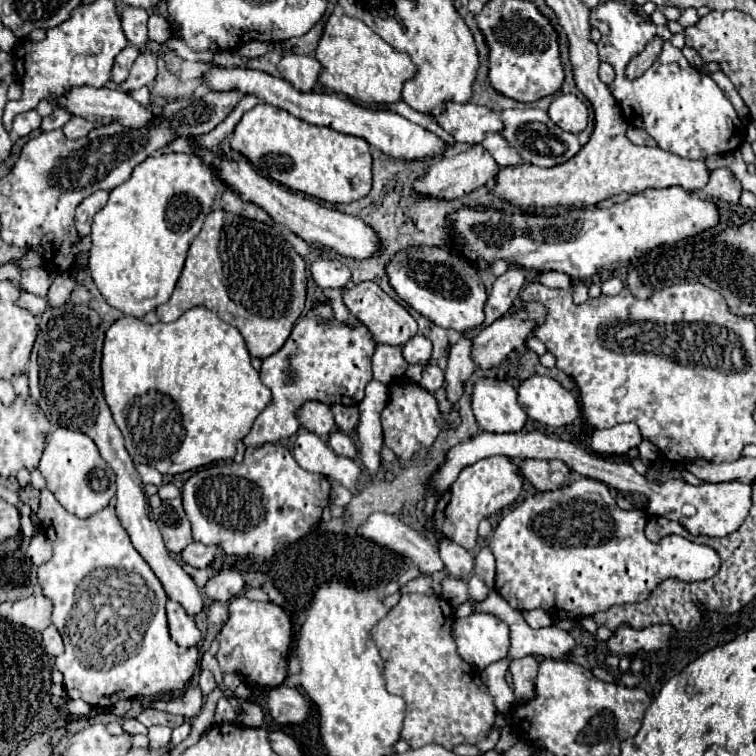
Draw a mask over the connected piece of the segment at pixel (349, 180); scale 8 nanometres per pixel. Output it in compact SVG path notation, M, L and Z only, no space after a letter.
M265 102L243 114L235 126L231 148L241 152L261 174L271 180L331 204L359 200L371 190L373 158L367 140L341 134L331 128L313 126Z

